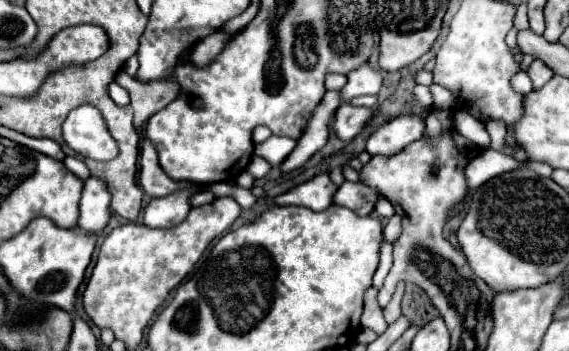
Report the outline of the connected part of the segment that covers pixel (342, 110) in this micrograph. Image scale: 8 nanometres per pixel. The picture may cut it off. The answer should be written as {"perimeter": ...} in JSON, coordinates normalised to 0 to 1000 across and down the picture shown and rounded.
{"perimeter":[[[601,296],[587,336],[583,336],[583,365],[591,376],[591,387],[605,405],[615,405],[647,348],[647,336],[654,330],[657,313],[650,308],[622,308],[615,296]]]}

